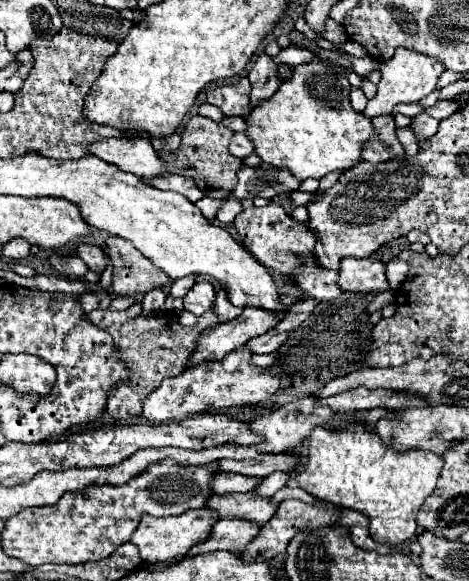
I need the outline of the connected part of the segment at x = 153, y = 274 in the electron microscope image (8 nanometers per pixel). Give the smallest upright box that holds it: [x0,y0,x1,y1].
[108,236,168,296]

